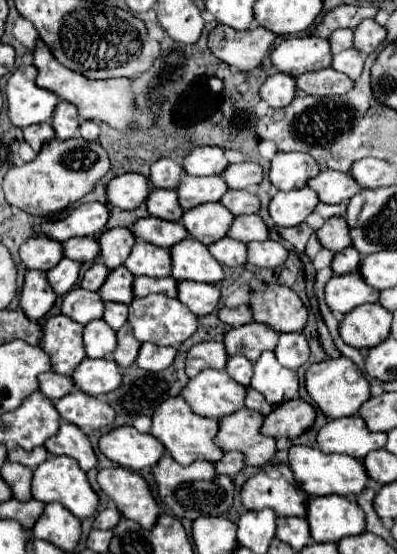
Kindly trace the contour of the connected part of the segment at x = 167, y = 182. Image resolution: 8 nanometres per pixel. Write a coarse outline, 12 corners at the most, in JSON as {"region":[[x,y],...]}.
{"region":[[163,157],[151,165],[155,188],[176,190],[181,163]]}

